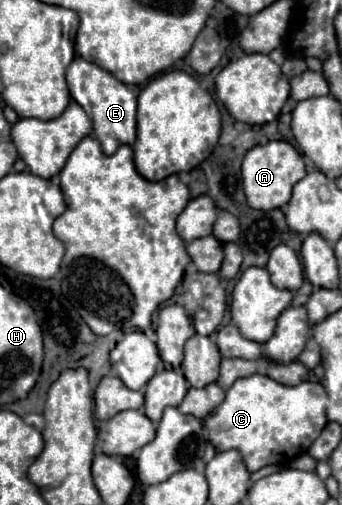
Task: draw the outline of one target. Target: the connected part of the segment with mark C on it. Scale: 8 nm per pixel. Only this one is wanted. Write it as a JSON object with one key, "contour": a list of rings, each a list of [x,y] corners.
{"contour":[[[252,374],[248,378],[240,378],[232,384],[232,388],[226,392],[226,400],[204,420],[204,426],[208,428],[210,442],[216,450],[240,450],[244,464],[250,472],[260,470],[268,464],[286,464],[288,460],[296,458],[298,454],[304,454],[310,444],[320,436],[320,432],[326,426],[326,390],[322,384],[314,382],[302,382],[300,386],[284,386],[272,380],[270,376]]]}

